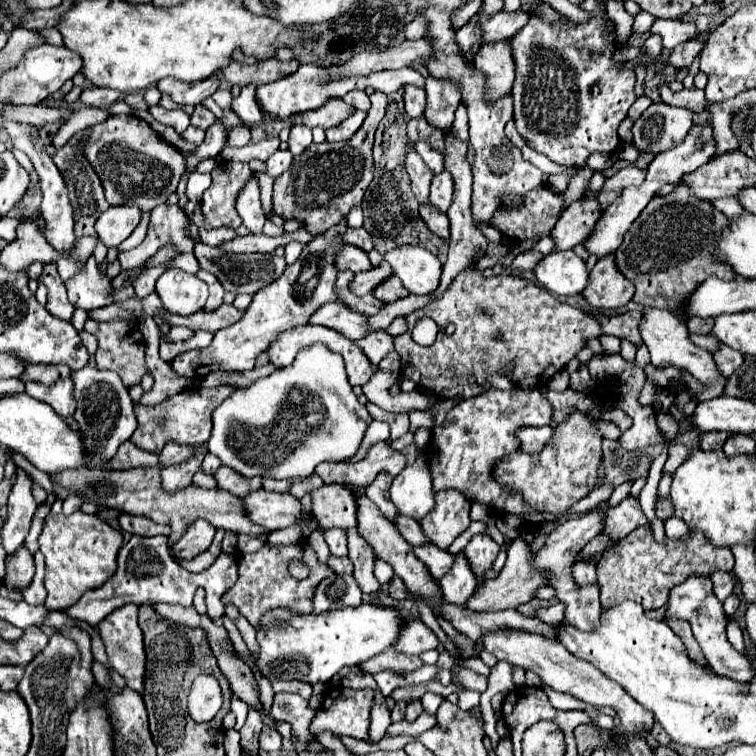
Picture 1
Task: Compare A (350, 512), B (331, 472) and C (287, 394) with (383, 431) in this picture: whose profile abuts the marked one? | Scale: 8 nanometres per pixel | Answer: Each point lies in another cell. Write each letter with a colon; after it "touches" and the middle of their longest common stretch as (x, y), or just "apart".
A: apart
B: touches (365, 454)
C: touches (361, 442)

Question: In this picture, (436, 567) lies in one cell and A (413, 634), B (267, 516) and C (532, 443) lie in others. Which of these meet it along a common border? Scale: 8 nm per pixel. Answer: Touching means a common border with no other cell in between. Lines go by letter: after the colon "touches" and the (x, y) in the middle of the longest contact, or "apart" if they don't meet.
A: apart
B: apart
C: apart

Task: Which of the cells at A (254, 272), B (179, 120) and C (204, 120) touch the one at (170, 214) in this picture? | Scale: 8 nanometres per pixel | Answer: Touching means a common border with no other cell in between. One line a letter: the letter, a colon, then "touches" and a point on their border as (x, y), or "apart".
A: touches (192, 236)
B: apart
C: apart

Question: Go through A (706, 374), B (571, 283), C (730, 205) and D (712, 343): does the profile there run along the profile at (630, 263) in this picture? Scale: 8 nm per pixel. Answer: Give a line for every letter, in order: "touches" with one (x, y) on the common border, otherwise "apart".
A: touches (671, 313)
B: apart
C: touches (720, 211)
D: touches (699, 333)

